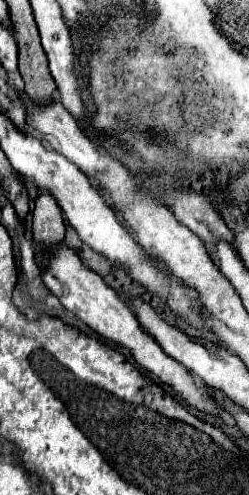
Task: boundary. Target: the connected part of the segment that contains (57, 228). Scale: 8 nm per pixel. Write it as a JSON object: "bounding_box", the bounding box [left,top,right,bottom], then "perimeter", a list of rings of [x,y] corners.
{"bounding_box":[32,192,64,248],"perimeter":[[[40,192],[36,198],[36,206],[32,212],[32,236],[44,248],[56,246],[64,238],[64,218],[62,210],[56,204],[54,196],[48,192]]]}

